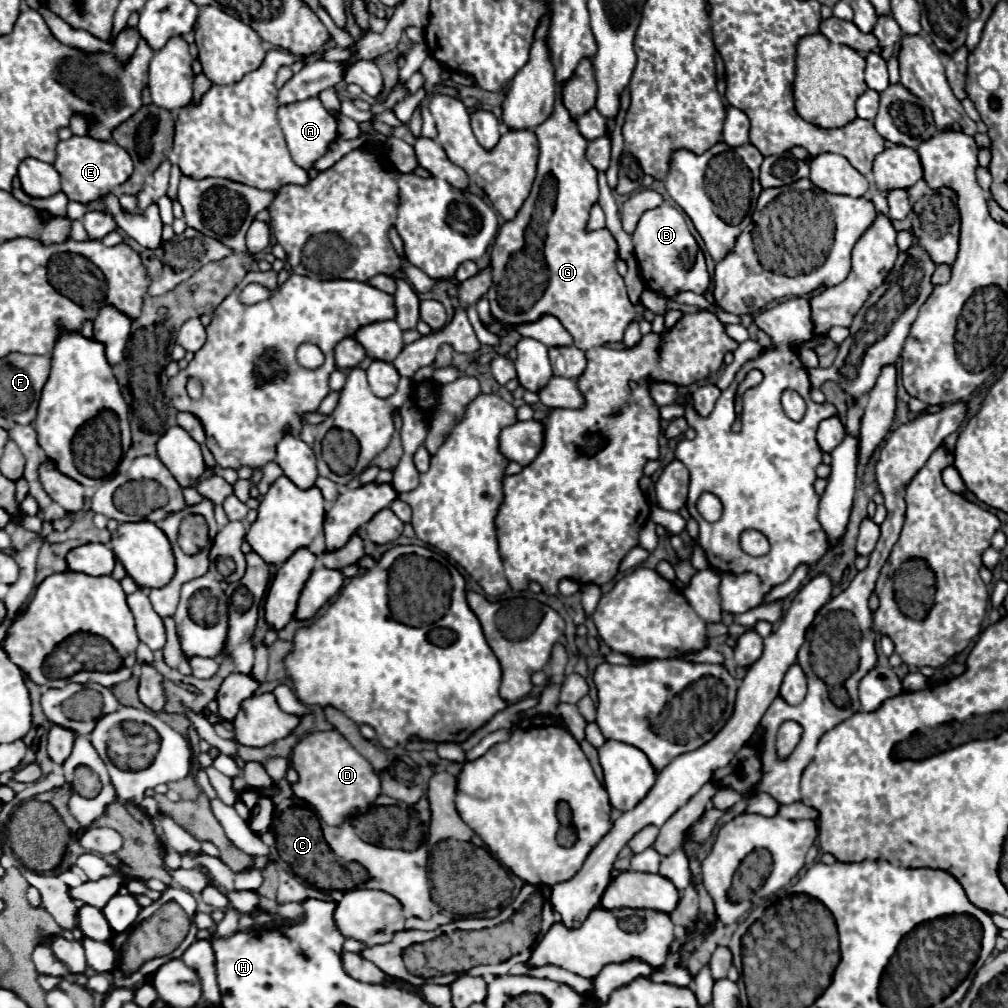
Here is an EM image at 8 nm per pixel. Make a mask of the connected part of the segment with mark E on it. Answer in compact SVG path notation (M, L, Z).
M76 135L58 143L54 167L60 173L62 191L68 195L70 201L78 203L98 201L114 187L122 185L134 171L132 157L128 155L126 149L122 149L114 141L98 141L94 137L76 137Z

